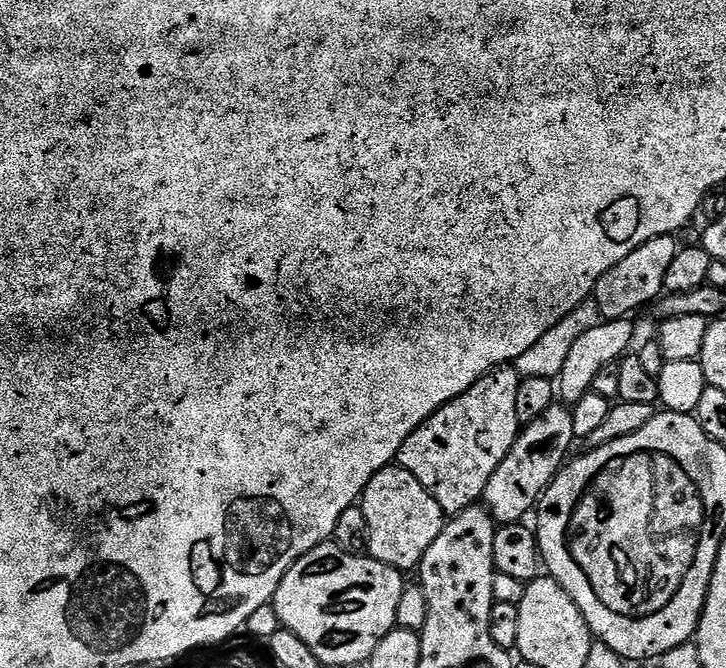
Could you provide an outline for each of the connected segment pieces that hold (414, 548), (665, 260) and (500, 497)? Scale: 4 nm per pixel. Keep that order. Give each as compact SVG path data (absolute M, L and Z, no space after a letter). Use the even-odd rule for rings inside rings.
M389 466L374 474L365 486L358 506L366 514L367 555L405 574L411 573L411 568L412 571L419 569L426 550L434 546L434 538L438 538L446 523L445 512L438 502L434 502L422 482L399 466Z
M675 235L650 238L642 246L638 246L618 266L606 270L602 278L598 278L594 289L594 303L601 317L610 320L631 317L631 312L639 310L643 304L651 305L664 292L666 270L670 270L670 262L674 262L674 254L678 251Z
M559 402L551 403L534 418L534 422L523 425L510 453L491 475L482 497L485 507L499 525L519 523L526 518L526 513L530 511L530 514L539 505L541 496L564 467L570 456L568 451L577 440L571 407Z

